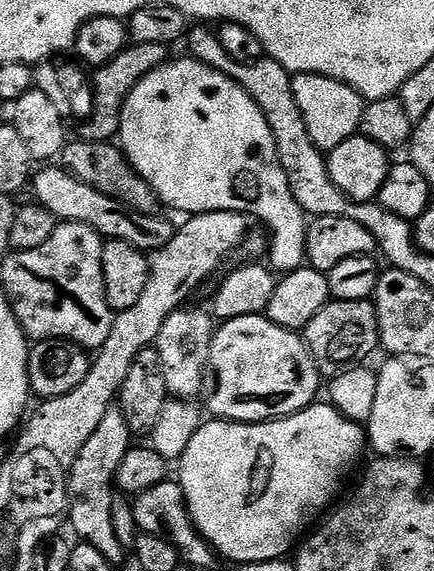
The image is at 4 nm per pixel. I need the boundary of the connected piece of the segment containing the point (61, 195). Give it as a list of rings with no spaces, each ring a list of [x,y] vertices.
[[[45,166],[42,168],[45,169],[42,172],[40,169],[31,181],[31,191],[36,203],[49,208],[51,214],[55,214],[59,222],[86,224],[95,229],[105,240],[131,242],[131,246],[135,246],[146,254],[155,254],[163,246],[167,246],[167,242],[171,242],[175,224],[165,220],[164,215],[139,214],[139,210],[131,210],[123,202],[115,202],[115,198],[107,198],[107,194],[99,194],[99,190],[79,182],[79,178],[65,171],[64,167]]]

